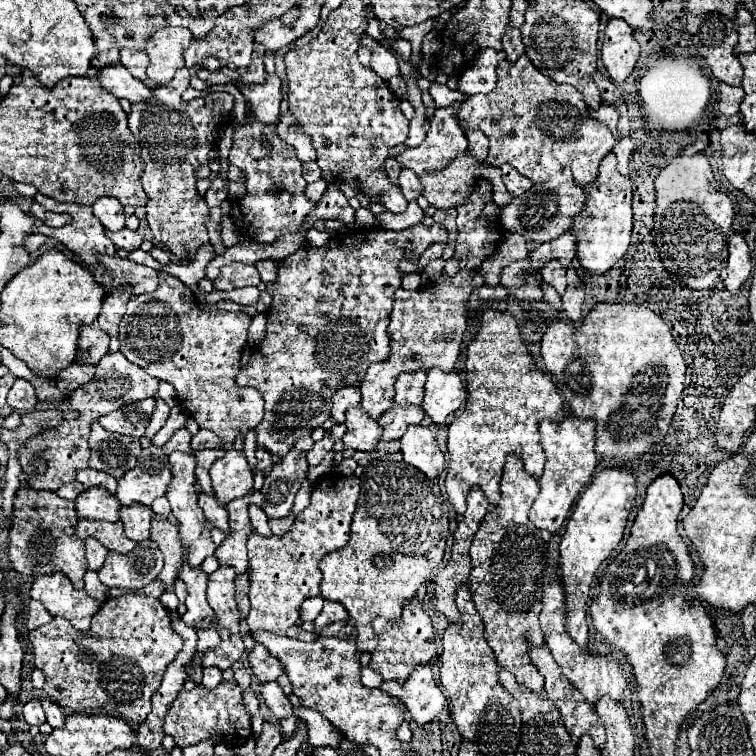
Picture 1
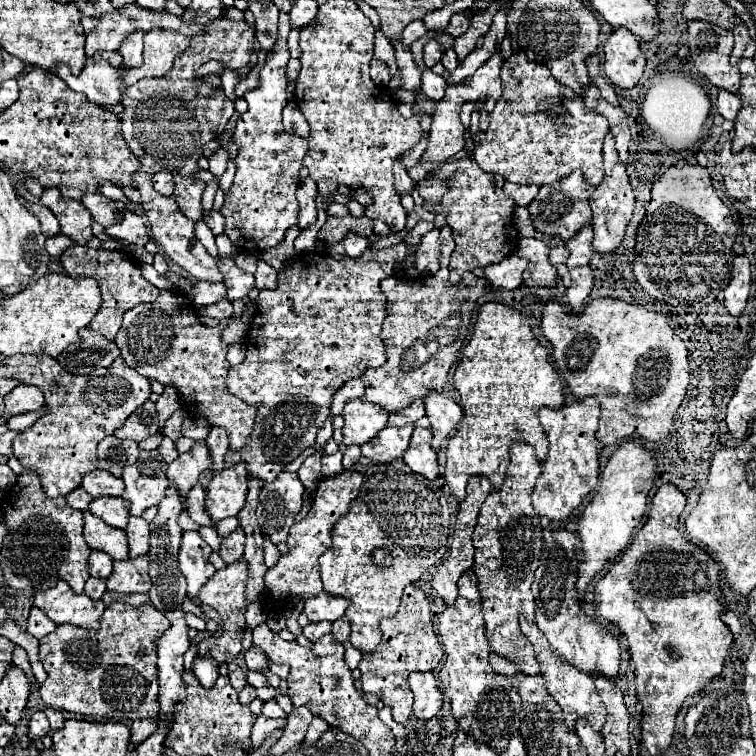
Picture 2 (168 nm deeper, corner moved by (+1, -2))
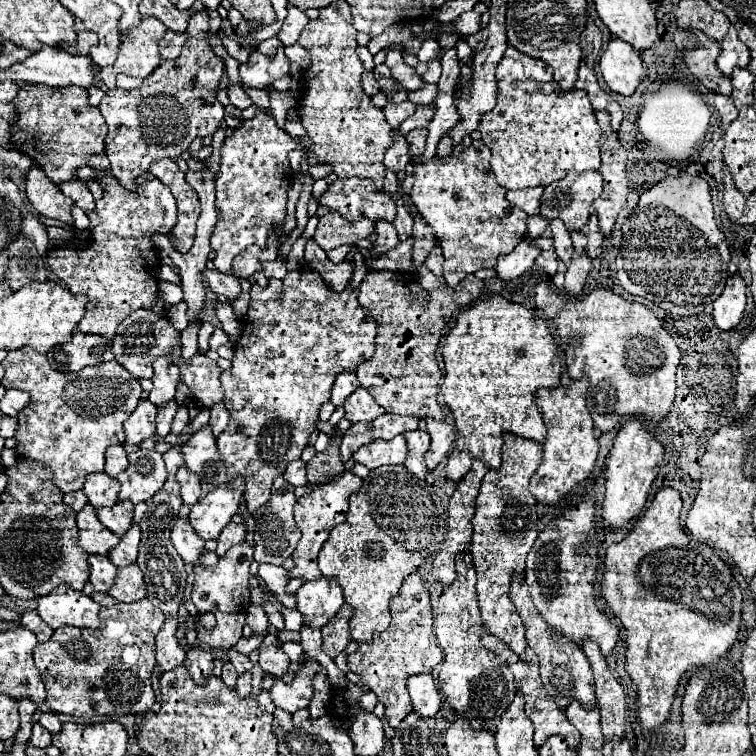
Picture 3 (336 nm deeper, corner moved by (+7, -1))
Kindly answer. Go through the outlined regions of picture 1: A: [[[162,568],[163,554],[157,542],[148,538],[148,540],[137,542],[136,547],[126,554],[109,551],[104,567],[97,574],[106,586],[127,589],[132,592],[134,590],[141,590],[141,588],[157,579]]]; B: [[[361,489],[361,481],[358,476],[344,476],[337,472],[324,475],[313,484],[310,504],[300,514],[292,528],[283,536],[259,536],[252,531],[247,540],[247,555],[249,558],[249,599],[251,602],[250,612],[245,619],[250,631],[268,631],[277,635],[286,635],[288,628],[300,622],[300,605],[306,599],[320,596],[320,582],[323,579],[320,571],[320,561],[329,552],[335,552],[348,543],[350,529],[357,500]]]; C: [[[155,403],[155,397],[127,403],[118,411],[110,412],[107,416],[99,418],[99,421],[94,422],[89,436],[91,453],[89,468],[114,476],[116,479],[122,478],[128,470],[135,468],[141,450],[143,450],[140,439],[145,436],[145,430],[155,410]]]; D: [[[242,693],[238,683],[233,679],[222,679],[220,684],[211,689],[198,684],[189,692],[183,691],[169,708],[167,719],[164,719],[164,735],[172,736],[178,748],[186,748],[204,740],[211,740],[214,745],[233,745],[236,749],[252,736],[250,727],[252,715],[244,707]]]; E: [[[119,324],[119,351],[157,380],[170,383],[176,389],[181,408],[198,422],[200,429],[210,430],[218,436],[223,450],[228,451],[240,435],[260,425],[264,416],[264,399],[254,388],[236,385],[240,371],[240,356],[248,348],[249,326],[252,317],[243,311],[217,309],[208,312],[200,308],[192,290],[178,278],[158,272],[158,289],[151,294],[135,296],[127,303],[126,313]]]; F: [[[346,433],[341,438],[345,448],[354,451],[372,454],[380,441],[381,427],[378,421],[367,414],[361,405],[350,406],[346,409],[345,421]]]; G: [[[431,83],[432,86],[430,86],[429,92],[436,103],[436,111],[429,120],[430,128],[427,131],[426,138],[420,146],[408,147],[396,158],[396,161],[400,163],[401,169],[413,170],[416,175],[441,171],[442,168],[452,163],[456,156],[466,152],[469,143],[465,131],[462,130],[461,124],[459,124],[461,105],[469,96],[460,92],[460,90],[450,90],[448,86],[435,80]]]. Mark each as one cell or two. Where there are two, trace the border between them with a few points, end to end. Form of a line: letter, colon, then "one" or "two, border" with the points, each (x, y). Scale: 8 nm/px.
A: one
B: one
C: two, border (99, 421), (107, 431), (124, 433), (139, 439)
D: one
E: one
F: one
G: two, border (464, 94), (461, 99), (436, 108)

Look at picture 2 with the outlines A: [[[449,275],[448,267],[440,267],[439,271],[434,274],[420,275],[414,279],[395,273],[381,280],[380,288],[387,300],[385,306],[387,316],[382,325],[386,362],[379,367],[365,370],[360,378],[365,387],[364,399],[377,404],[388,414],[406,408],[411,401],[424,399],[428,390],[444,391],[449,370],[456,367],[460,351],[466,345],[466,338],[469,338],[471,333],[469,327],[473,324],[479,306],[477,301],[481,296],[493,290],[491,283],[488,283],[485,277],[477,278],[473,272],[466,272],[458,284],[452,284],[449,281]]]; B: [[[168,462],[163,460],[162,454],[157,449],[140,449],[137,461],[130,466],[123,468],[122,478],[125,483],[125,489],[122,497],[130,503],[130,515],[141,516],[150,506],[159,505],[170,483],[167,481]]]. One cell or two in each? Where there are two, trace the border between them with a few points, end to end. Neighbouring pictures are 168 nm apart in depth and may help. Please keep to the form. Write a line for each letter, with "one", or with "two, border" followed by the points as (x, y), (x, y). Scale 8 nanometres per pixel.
A: one
B: one

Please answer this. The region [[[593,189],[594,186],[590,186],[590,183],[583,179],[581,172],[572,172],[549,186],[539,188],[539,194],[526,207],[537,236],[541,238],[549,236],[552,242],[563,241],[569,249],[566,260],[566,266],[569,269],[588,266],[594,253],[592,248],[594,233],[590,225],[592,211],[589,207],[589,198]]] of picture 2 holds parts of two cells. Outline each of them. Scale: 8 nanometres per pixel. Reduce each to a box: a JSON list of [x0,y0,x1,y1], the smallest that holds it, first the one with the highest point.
[[527,172,594,243],[564,225,594,268]]

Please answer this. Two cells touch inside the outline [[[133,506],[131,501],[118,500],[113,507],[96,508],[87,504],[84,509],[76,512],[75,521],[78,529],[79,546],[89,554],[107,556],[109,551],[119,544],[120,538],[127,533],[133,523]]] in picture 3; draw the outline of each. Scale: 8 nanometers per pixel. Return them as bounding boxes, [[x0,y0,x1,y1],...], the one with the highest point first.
[[96,500,134,538],[76,504,120,556]]

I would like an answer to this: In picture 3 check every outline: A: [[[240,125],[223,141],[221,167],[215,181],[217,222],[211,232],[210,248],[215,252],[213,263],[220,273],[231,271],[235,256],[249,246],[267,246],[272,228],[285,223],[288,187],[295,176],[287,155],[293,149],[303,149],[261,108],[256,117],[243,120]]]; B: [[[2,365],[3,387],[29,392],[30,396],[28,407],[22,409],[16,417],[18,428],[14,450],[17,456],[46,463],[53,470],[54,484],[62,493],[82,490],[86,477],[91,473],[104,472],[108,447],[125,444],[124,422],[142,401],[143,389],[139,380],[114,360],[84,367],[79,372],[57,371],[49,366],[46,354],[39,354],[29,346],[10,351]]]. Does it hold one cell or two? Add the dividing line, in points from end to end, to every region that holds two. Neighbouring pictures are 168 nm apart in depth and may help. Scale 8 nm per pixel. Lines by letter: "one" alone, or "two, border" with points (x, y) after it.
A: one
B: one

